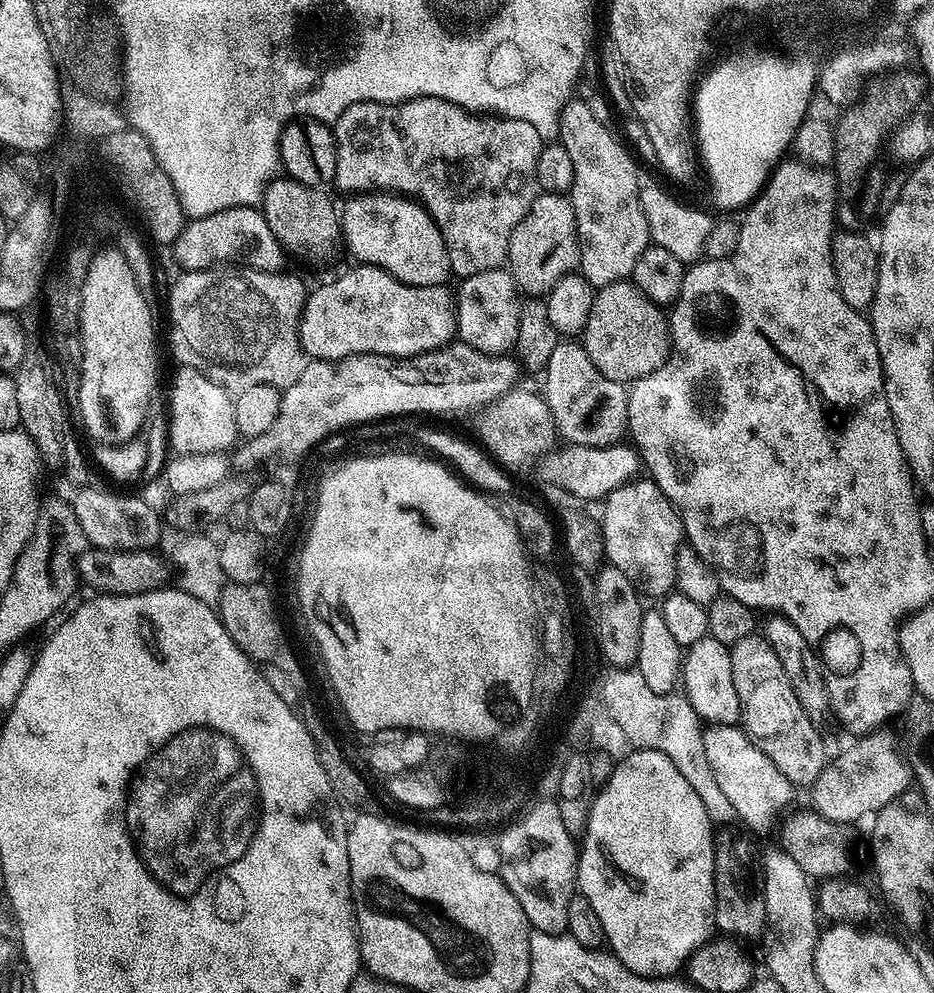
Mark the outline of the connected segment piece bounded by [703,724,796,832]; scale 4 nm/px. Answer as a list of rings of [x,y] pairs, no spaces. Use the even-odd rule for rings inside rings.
[[[709,725],[704,728],[703,746],[706,758],[709,759],[710,770],[717,779],[729,799],[733,813],[738,820],[742,820],[750,829],[762,832],[772,822],[774,816],[783,813],[796,792],[793,785],[784,774],[771,762],[766,754],[762,754],[743,729],[737,725]],[[788,805],[788,806],[787,806]]]

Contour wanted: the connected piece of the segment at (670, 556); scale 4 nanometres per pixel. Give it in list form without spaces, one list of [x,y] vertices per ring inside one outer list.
[[[638,478],[609,494],[604,507],[604,555],[616,571],[626,574],[637,592],[663,598],[676,586],[676,555],[685,543],[684,523],[676,507],[650,478]]]

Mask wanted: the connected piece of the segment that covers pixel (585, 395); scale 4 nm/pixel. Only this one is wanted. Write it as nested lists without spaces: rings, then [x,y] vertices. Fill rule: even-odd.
[[[557,343],[554,354],[550,354],[548,367],[543,369],[544,388],[542,395],[554,414],[556,427],[568,444],[581,444],[605,448],[621,443],[628,431],[628,393],[623,384],[614,382],[590,362],[583,343]]]

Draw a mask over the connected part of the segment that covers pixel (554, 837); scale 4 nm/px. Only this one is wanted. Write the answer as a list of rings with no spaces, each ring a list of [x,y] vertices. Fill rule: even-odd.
[[[539,804],[538,809],[526,820],[509,823],[498,836],[500,879],[514,894],[514,898],[518,898],[518,906],[522,906],[529,925],[535,931],[555,936],[568,931],[566,909],[578,888],[577,863],[572,861],[572,845],[568,841],[566,826],[562,826],[561,816],[556,814],[557,810],[552,805]]]

